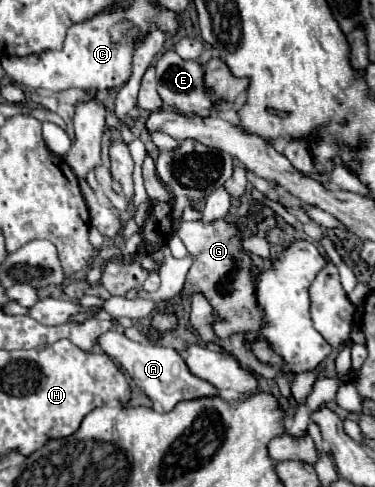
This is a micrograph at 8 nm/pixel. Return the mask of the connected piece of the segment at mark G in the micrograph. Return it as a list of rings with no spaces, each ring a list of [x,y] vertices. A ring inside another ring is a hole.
[[[182,222],[178,228],[178,236],[188,248],[190,254],[194,254],[194,270],[188,272],[186,284],[184,284],[184,294],[194,294],[202,290],[214,310],[224,318],[224,322],[214,324],[214,332],[220,338],[226,338],[234,332],[246,332],[246,330],[258,330],[262,326],[262,310],[254,306],[254,278],[256,270],[252,266],[250,254],[242,250],[240,246],[240,236],[242,232],[224,222]]]

